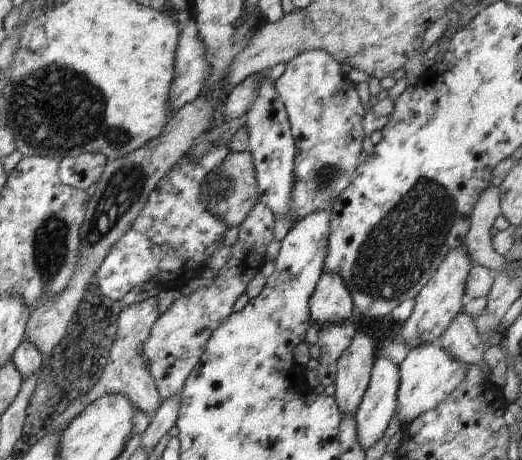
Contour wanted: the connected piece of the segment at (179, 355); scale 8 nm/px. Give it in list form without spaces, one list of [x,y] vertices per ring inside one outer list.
[[[257,203],[246,220],[240,224],[238,240],[231,246],[230,259],[220,270],[216,270],[218,274],[213,282],[187,296],[180,296],[152,326],[142,356],[146,358],[148,372],[154,378],[162,401],[181,396],[184,382],[204,354],[206,342],[214,334],[214,330],[222,326],[233,313],[236,300],[246,293],[250,280],[261,273],[266,263],[268,246],[274,240],[274,227],[275,218],[272,212],[264,204]]]

